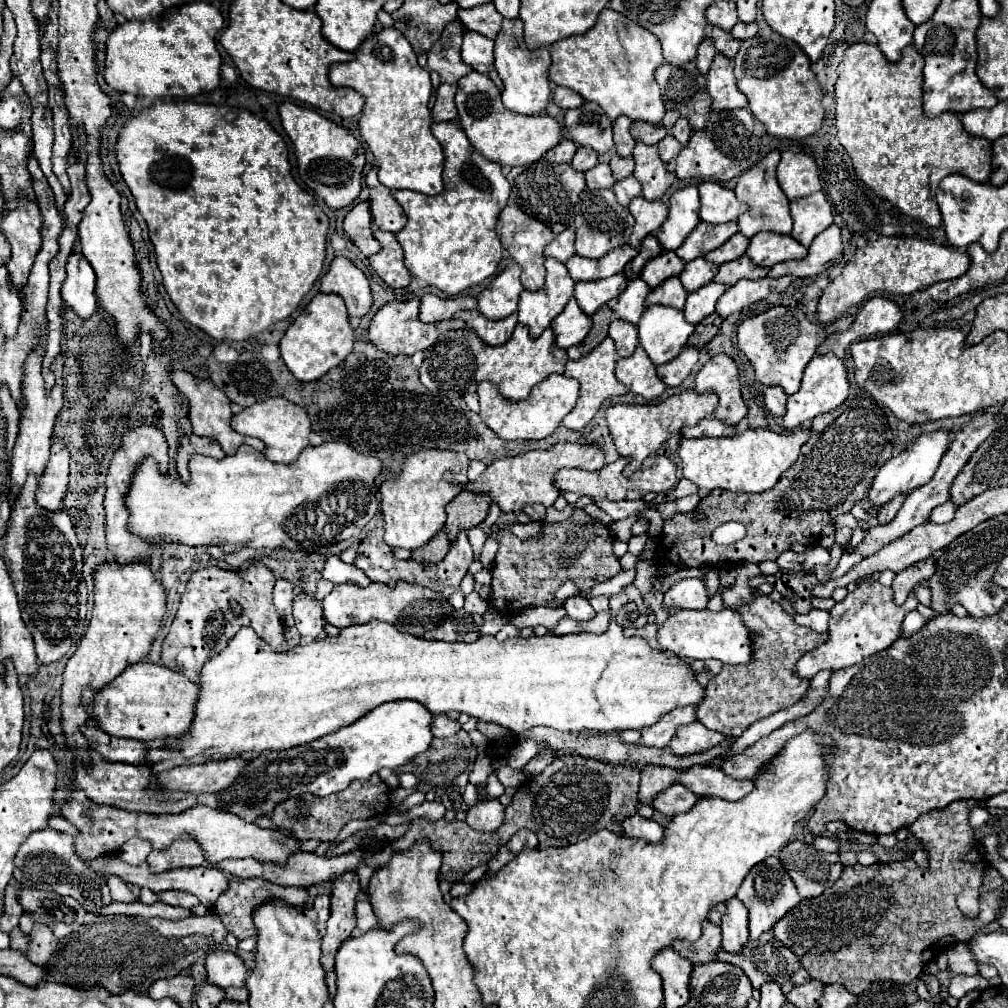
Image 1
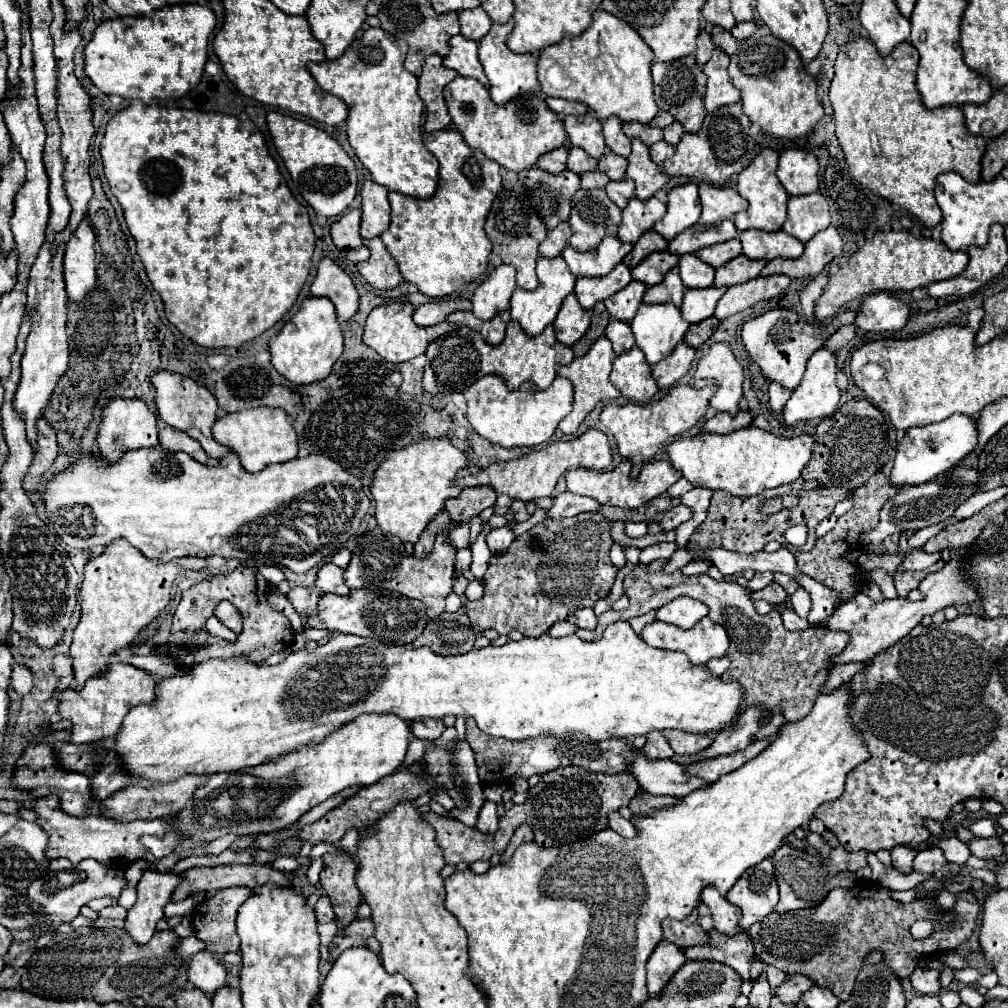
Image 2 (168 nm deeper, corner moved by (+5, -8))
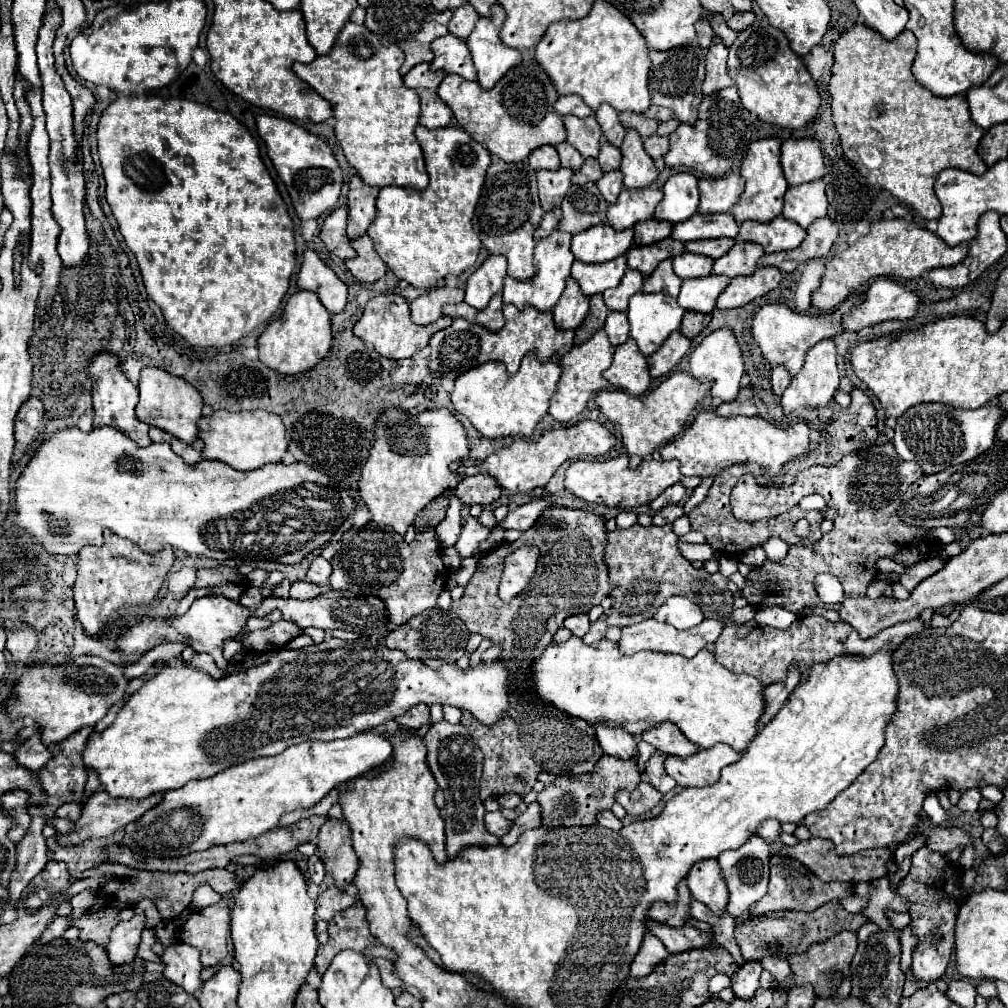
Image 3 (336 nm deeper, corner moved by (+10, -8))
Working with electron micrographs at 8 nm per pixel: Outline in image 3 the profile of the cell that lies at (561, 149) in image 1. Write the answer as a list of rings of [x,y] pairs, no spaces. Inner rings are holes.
[[[543,145],[529,155],[529,165],[535,169],[559,169],[559,155],[553,145]]]

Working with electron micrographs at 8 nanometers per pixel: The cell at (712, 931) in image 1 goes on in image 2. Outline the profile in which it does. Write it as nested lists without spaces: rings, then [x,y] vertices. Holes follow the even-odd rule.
[[[692,911],[686,919],[682,921],[674,921],[674,919],[666,919],[666,923],[662,923],[664,929],[664,939],[680,949],[688,949],[694,945],[706,945],[708,943],[708,933],[696,923],[698,913]]]

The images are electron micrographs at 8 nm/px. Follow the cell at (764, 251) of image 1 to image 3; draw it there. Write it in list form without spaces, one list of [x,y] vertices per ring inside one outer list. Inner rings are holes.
[[[783,215],[773,219],[773,223],[745,221],[741,223],[737,235],[737,241],[759,243],[765,249],[765,253],[795,249],[803,239],[805,239],[805,229],[797,227],[797,223],[793,221],[787,221]]]

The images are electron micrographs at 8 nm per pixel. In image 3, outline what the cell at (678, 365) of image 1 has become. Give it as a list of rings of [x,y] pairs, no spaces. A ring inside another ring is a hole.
[[[679,331],[669,335],[669,339],[665,339],[665,343],[653,355],[647,357],[651,377],[669,375],[671,369],[679,363],[679,359],[689,351],[689,345],[691,345],[691,341],[685,335],[681,335]]]

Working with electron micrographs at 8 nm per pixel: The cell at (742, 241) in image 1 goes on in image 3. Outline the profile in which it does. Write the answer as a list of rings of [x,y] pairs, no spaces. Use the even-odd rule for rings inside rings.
[[[719,237],[719,239],[699,239],[699,241],[689,241],[685,243],[685,251],[691,253],[699,253],[699,255],[707,255],[711,259],[719,259],[723,257],[731,247],[735,245],[735,239],[727,239],[727,237]]]

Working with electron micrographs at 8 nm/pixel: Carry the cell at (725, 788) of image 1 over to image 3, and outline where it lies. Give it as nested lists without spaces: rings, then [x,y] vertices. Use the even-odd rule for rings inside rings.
[[[595,723],[595,737],[603,749],[603,753],[619,757],[619,759],[631,759],[637,755],[635,737],[627,731],[621,731],[621,727],[609,727],[607,723]]]

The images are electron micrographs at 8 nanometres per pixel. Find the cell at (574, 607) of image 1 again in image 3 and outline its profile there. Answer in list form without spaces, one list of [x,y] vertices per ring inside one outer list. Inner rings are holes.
[[[573,615],[569,619],[565,619],[565,627],[575,635],[575,637],[583,637],[589,631],[589,617],[587,615]]]

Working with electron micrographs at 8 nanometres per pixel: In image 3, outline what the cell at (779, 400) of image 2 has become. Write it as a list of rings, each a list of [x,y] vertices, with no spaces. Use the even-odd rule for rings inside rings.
[[[777,365],[771,373],[771,381],[773,381],[773,393],[775,395],[781,395],[785,391],[785,387],[789,385],[791,377],[789,377],[789,371],[785,371],[785,367]]]

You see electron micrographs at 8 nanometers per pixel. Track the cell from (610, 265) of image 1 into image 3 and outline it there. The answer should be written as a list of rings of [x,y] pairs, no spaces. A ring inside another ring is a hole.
[[[601,223],[599,227],[591,227],[589,231],[573,235],[571,251],[575,259],[583,263],[605,263],[615,259],[617,255],[627,253],[631,245],[633,245],[633,229],[613,231],[613,227]]]

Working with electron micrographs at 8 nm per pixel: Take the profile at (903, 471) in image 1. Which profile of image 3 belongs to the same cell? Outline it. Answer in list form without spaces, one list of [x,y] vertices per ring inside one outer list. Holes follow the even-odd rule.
[[[919,403],[905,411],[895,425],[893,445],[901,459],[919,461],[927,475],[939,473],[945,467],[967,463],[995,443],[995,431],[1007,413],[997,403],[983,405],[981,409],[961,409],[941,403]]]

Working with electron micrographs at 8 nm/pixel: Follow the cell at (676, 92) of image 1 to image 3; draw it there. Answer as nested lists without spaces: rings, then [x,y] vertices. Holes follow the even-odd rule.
[[[699,43],[681,45],[669,51],[649,51],[651,69],[649,69],[649,93],[655,105],[667,107],[683,123],[693,125],[697,121],[697,107],[703,99],[701,83],[705,77],[705,49]]]

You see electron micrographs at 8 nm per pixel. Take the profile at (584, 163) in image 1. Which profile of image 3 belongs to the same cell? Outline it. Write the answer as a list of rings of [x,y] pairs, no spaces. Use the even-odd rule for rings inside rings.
[[[561,143],[557,145],[557,153],[561,159],[561,167],[571,167],[571,169],[579,169],[583,165],[583,157],[579,151],[575,151],[569,143]]]

